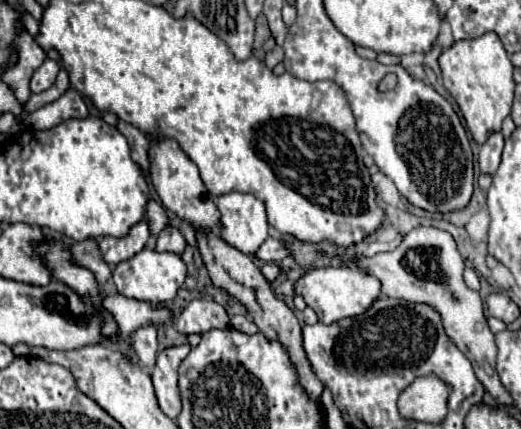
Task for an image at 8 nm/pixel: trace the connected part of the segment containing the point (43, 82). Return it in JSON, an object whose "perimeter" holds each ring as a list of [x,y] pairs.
{"perimeter":[[[45,59],[41,63],[41,67],[33,73],[33,79],[31,79],[31,93],[43,93],[45,89],[49,89],[55,81],[59,73],[59,63],[53,61],[53,59]]]}

